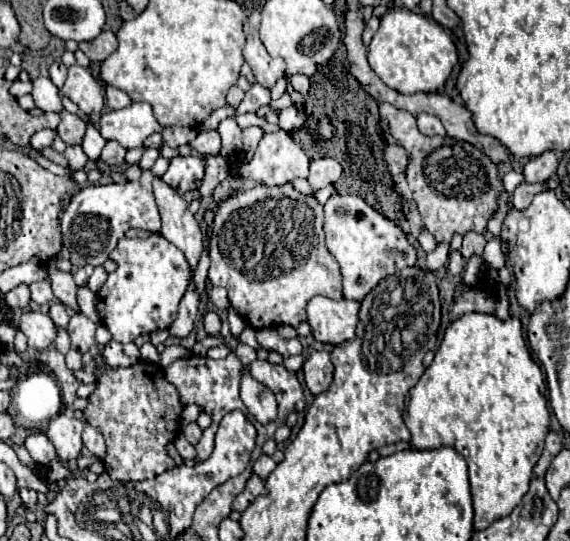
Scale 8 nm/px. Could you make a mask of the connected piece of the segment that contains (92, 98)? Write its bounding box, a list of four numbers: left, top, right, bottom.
[61,66,105,118]

